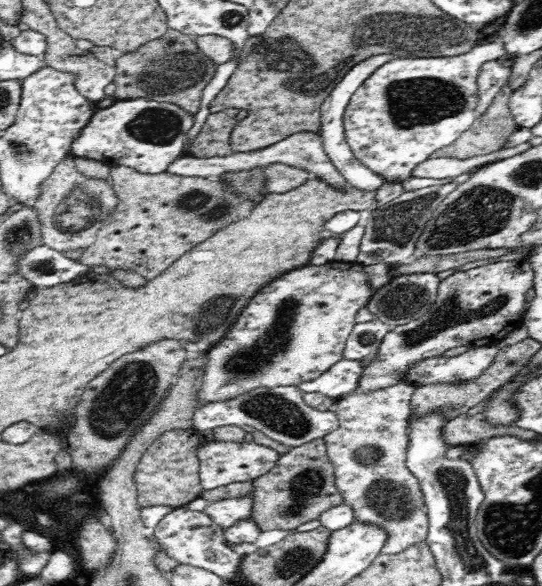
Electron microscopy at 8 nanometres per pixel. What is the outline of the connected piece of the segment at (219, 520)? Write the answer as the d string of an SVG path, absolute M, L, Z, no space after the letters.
M246 495L246 497L230 497L228 499L222 499L222 501L212 501L204 512L212 518L212 523L217 527L226 529L231 525L234 525L241 519L251 517L252 513L253 496Z

